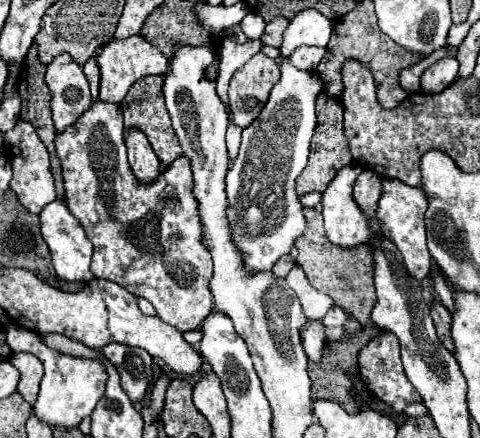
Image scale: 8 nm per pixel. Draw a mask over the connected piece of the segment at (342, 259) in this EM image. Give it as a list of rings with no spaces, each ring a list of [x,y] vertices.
[[[305,208],[305,214],[307,214],[309,228],[295,242],[295,246],[299,250],[297,264],[305,270],[309,284],[313,288],[317,288],[319,292],[331,296],[335,300],[335,304],[341,306],[345,312],[351,312],[361,322],[363,328],[377,328],[379,332],[385,332],[383,328],[379,328],[371,322],[371,310],[377,302],[375,282],[373,282],[375,262],[373,262],[371,246],[359,246],[359,248],[351,248],[351,250],[349,248],[339,248],[339,246],[335,246],[327,240],[325,230],[323,230],[321,214],[317,214],[313,208]]]

